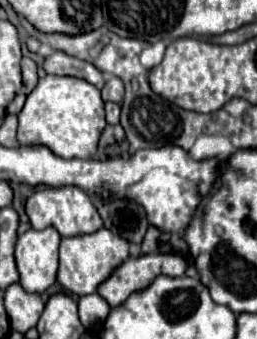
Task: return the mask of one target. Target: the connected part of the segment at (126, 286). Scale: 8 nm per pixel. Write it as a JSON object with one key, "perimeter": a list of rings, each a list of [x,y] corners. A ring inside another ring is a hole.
{"perimeter":[[[151,253],[145,257],[129,257],[105,283],[101,283],[97,293],[111,307],[119,307],[131,293],[147,289],[159,275],[181,277],[185,269],[187,263],[179,255]]]}

